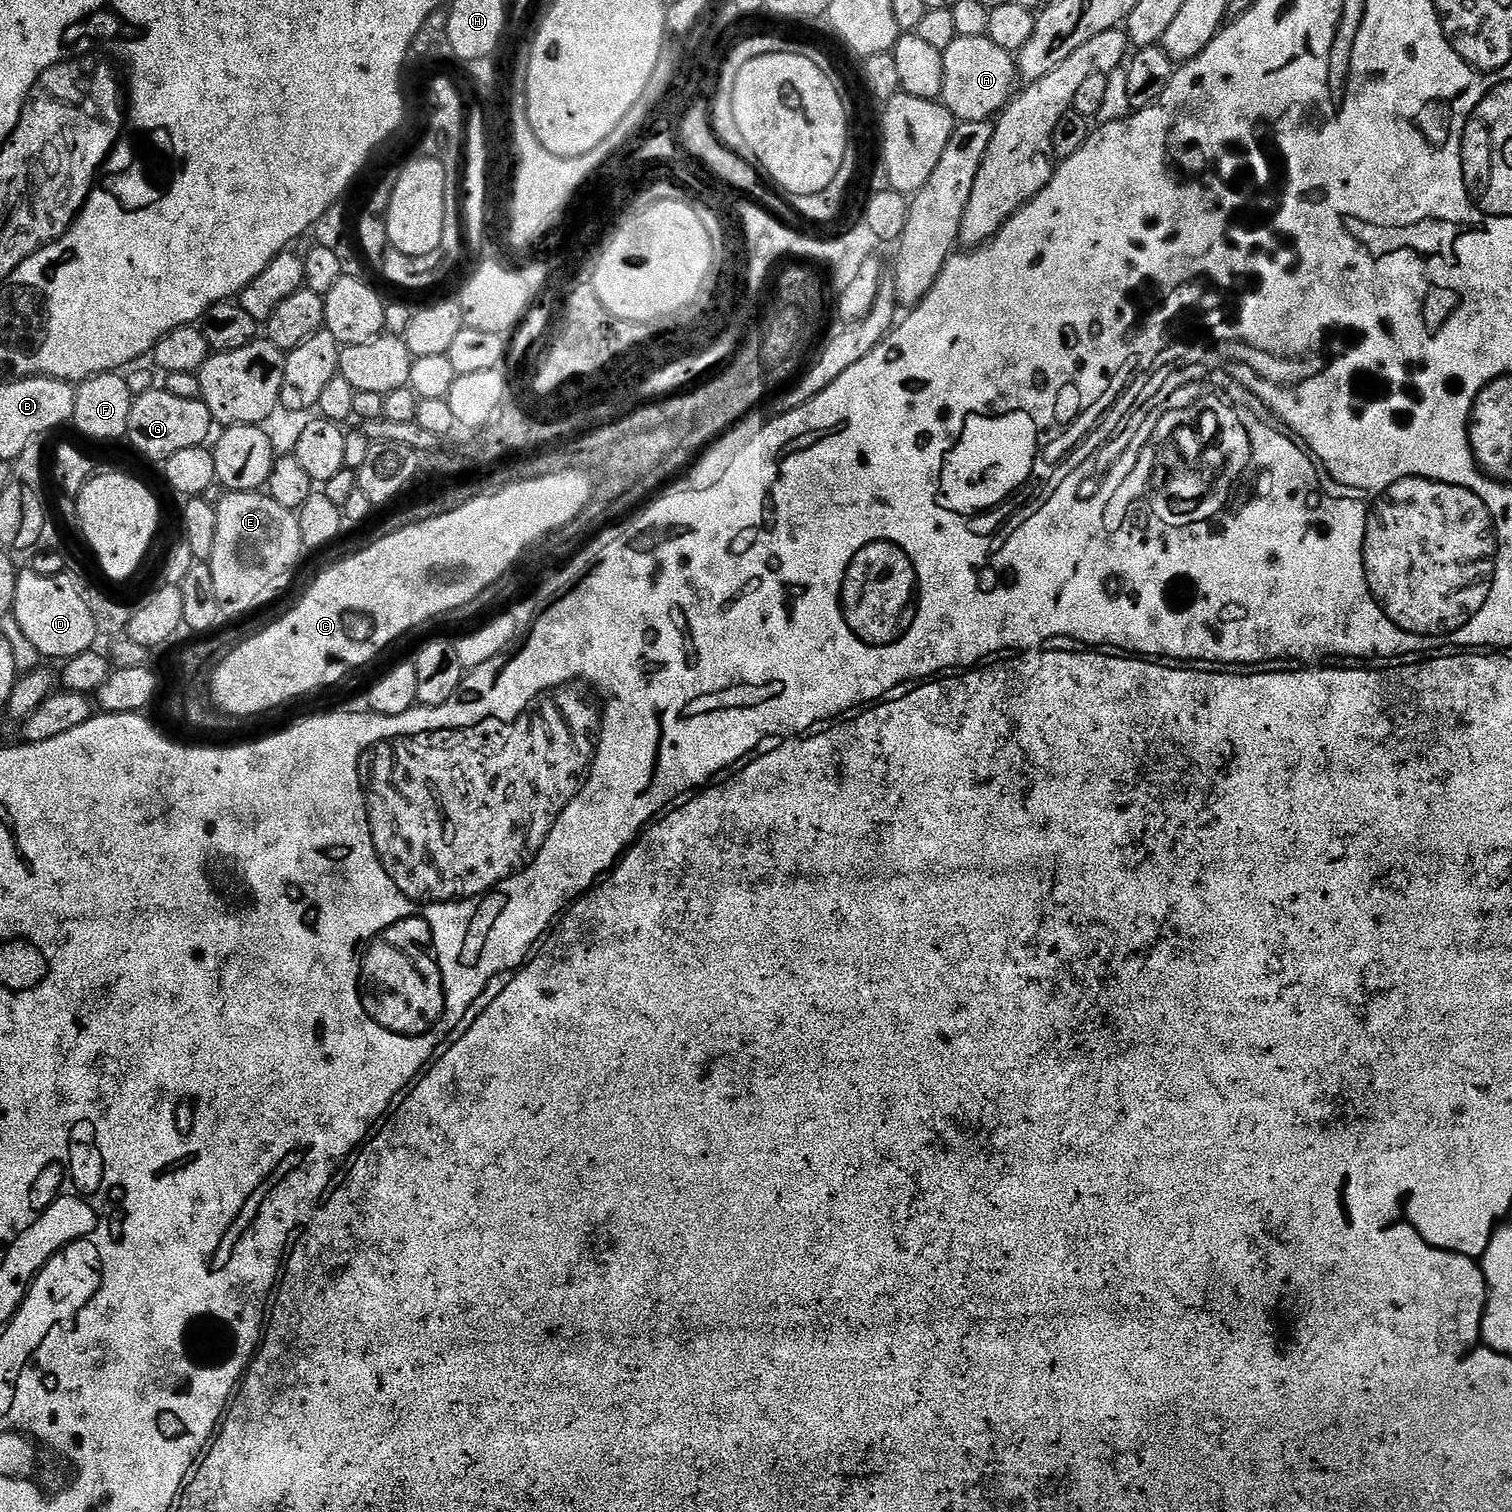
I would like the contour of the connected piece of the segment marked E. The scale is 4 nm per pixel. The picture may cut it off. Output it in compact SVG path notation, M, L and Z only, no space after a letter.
M225 491L223 495L215 501L218 531L207 563L214 574L221 613L225 617L244 616L266 607L291 586L300 555L305 555L306 549L299 515L286 506L278 506L267 491Z

